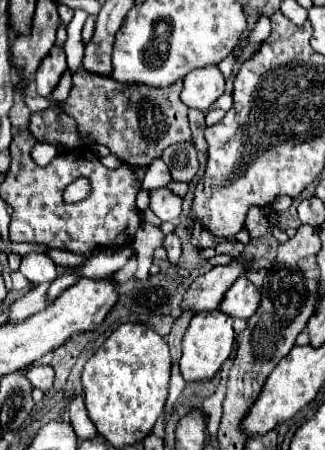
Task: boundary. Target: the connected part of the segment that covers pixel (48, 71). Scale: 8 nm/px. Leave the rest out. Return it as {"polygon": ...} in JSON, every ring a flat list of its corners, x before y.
{"polygon":[[57,45,51,47,51,51,43,57,37,73,35,73,35,83,37,83,37,93,41,97,49,97,55,85,59,83,61,75,67,71,65,63,65,51]]}

